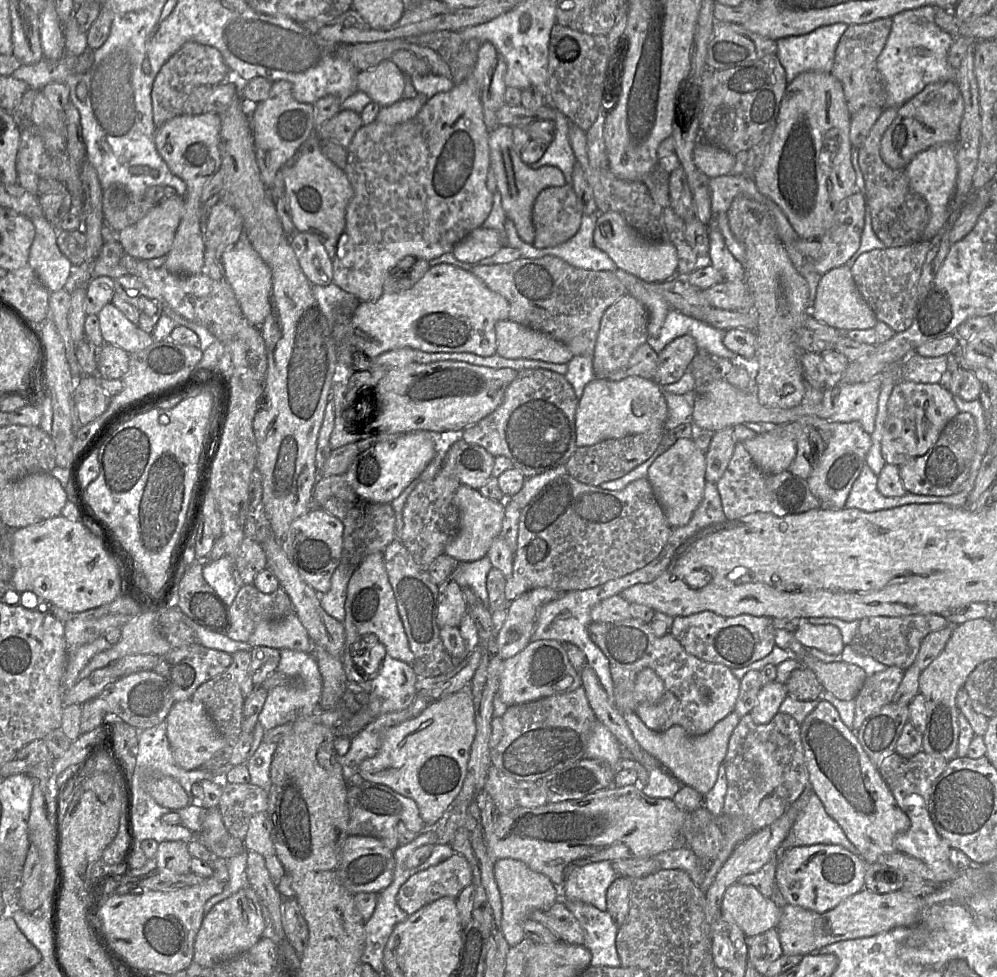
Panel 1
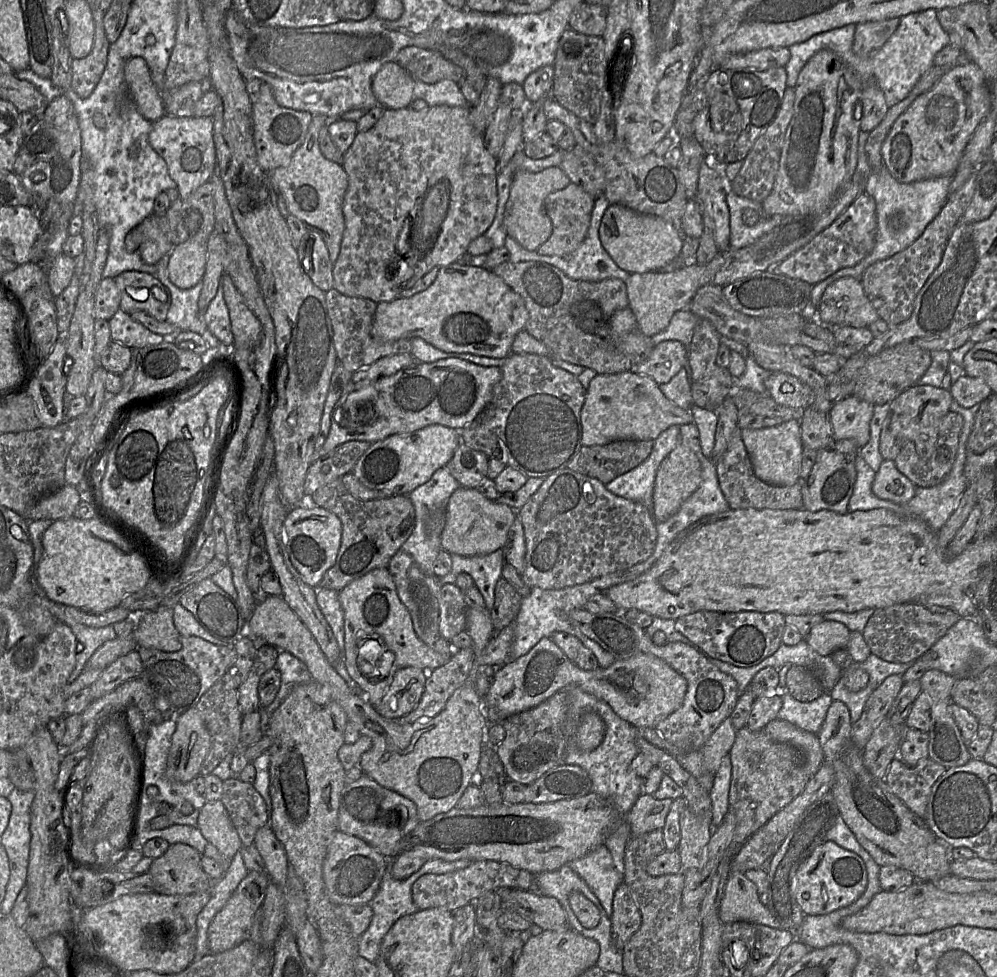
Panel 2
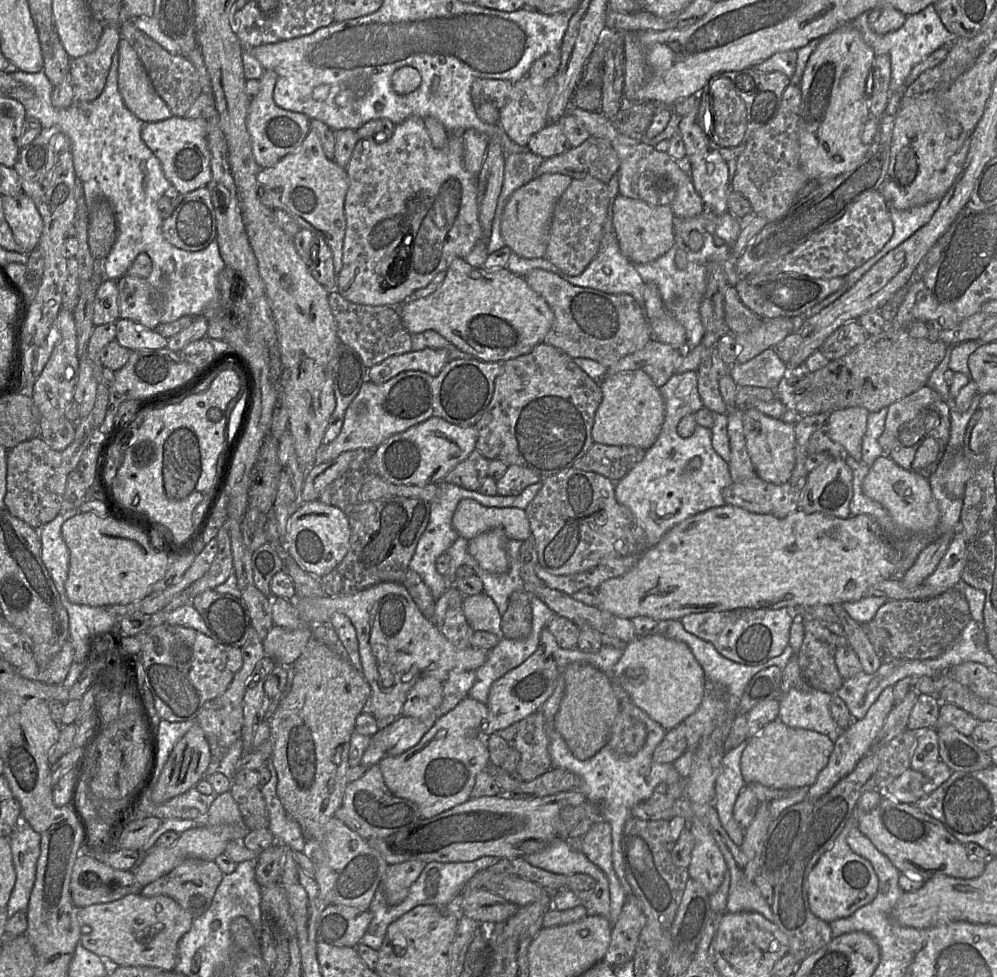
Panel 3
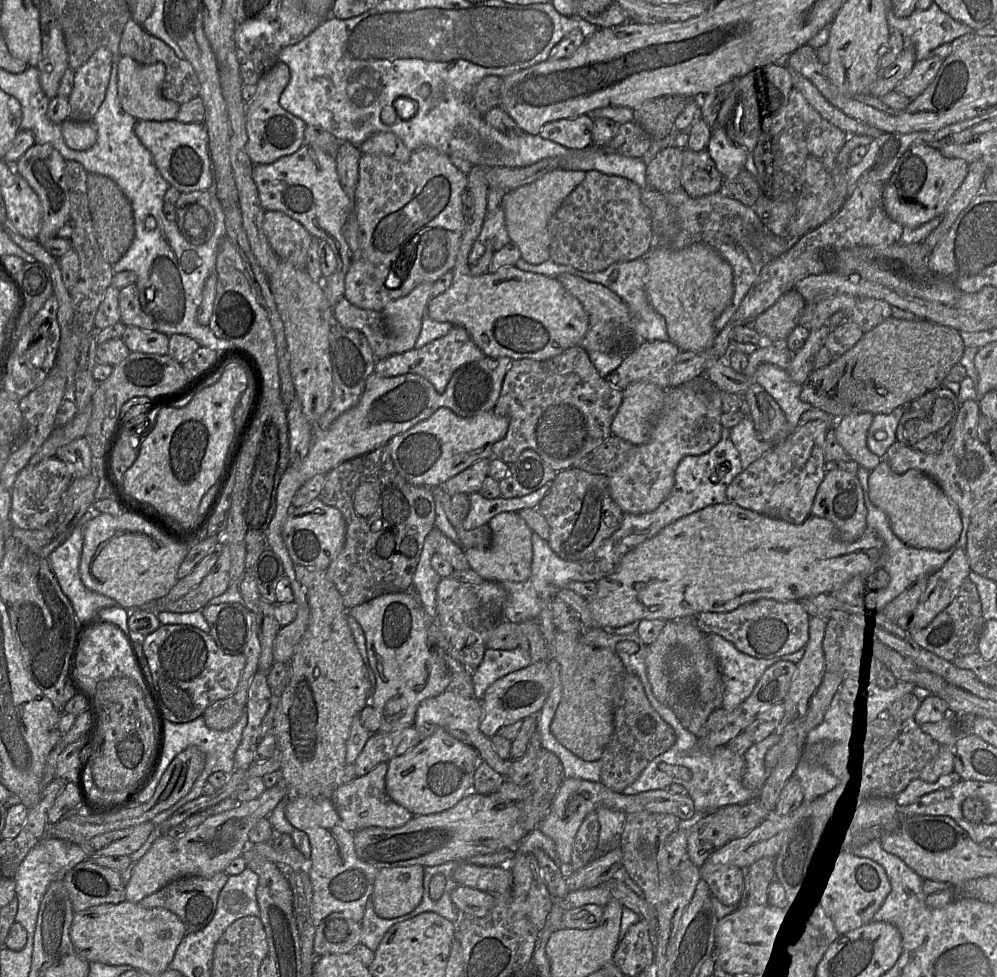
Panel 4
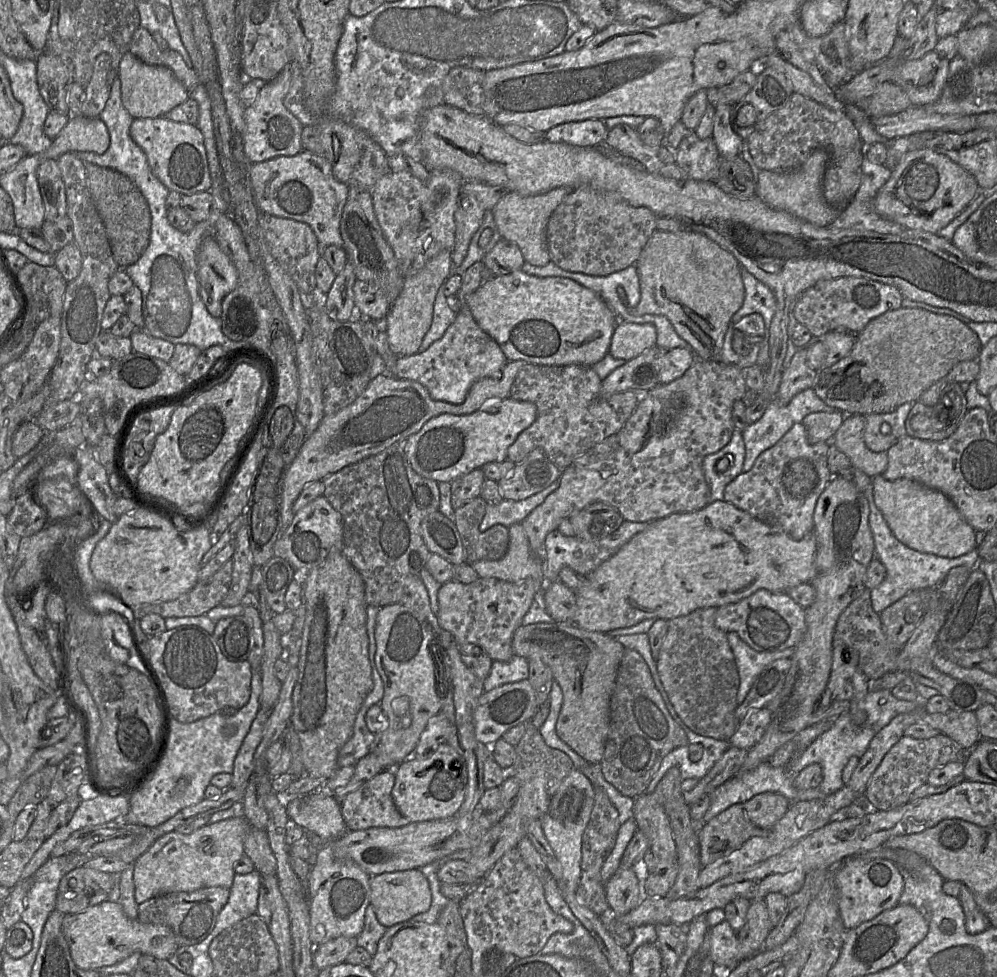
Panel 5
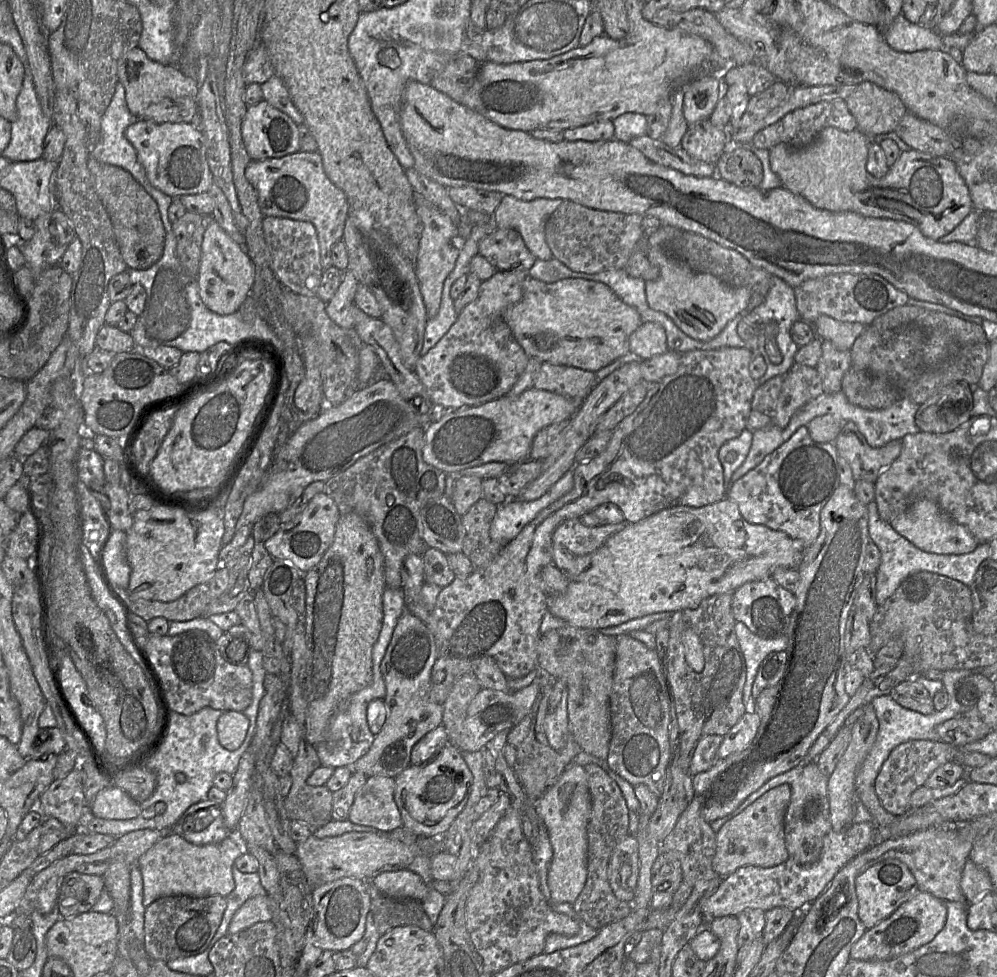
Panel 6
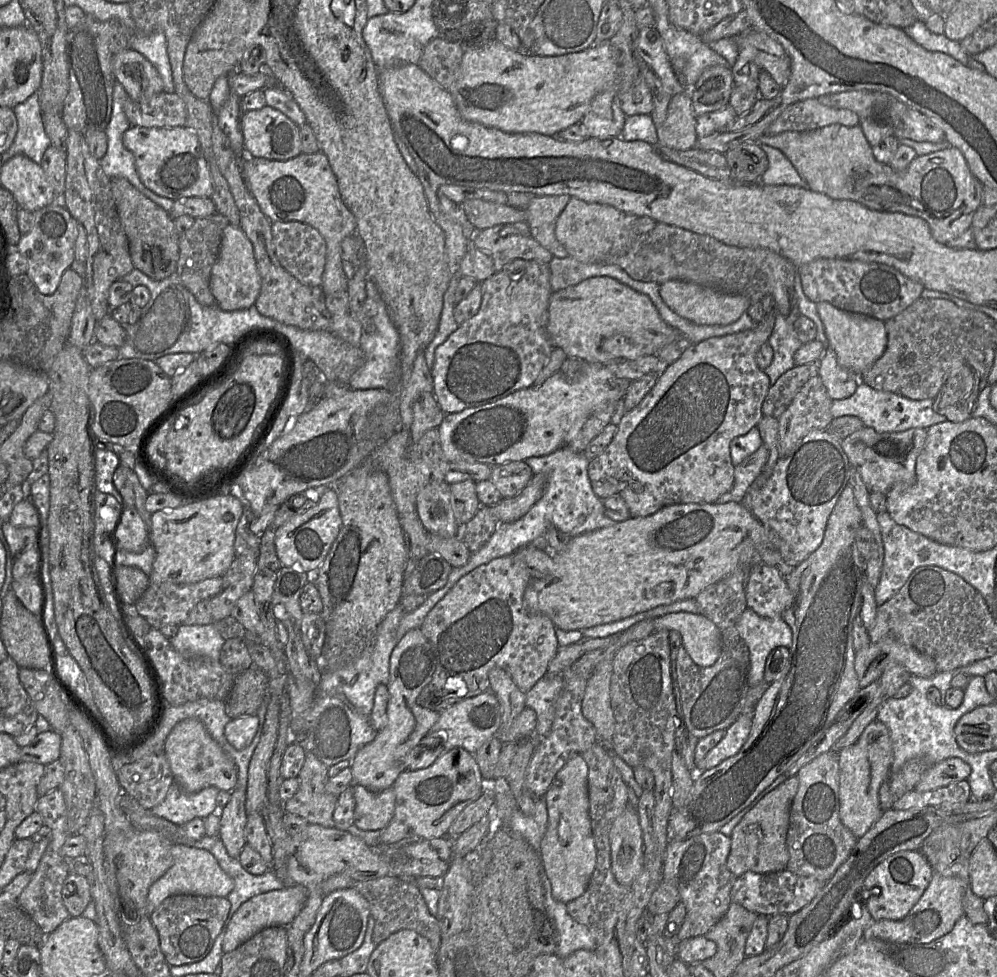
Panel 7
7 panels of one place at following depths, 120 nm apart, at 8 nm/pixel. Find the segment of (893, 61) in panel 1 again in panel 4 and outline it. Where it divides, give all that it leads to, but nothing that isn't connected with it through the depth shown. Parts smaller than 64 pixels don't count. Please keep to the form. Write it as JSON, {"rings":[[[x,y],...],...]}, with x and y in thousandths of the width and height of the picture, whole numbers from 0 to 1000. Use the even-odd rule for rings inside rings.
{"rings":[[[938,2],[928,10],[917,10],[908,18],[902,18],[891,10],[890,20],[894,33],[902,32],[908,43],[918,48],[920,62],[934,57],[942,46],[954,44],[977,31],[956,19]]]}

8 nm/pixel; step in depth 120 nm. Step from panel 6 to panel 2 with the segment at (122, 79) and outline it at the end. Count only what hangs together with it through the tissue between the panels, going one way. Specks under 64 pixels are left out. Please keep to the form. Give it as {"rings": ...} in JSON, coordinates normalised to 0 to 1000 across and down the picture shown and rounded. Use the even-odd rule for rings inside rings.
{"rings":[[[131,58],[125,66],[124,78],[132,101],[140,117],[150,125],[168,118],[160,93],[141,58]]]}

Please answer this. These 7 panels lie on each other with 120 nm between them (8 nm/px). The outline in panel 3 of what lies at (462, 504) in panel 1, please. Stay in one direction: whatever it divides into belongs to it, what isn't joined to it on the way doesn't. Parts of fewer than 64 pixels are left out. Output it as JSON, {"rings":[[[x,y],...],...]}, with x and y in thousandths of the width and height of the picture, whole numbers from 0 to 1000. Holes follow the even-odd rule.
{"rings":[[[463,511],[454,526],[453,538],[460,550],[472,553],[495,540],[505,541],[511,553],[533,550],[532,535],[522,520],[488,519],[474,511]]]}

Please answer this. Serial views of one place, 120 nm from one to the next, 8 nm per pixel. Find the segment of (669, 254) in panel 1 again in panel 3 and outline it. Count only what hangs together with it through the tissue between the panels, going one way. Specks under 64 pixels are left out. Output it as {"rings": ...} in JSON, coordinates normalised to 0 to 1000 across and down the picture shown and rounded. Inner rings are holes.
{"rings":[[[620,200],[614,212],[614,231],[622,257],[637,271],[651,269],[667,261],[677,250],[677,222],[672,210],[657,211]]]}

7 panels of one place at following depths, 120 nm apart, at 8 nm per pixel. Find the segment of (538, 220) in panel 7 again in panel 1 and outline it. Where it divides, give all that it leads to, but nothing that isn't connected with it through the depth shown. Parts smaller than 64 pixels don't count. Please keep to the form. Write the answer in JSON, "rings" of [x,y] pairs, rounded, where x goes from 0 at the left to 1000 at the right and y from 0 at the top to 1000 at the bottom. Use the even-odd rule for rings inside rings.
{"rings":[[[499,128],[490,135],[491,173],[497,182],[498,194],[504,202],[504,212],[508,222],[513,225],[521,243],[534,250],[537,245],[537,233],[534,225],[535,210],[544,194],[550,191],[568,189],[564,175],[557,170],[545,170],[535,173],[522,162],[515,147],[515,131],[510,128]]]}

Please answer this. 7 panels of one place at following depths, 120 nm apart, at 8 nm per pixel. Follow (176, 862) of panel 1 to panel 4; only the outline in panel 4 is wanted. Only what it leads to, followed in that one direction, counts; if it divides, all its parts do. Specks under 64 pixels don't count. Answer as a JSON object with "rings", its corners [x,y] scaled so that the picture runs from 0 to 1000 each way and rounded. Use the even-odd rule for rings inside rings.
{"rings":[[[225,892],[219,893],[212,898],[193,897],[181,899],[144,918],[136,925],[147,930],[168,930],[178,937],[183,943],[187,956],[198,954],[206,950],[213,942],[218,929],[220,915],[226,907],[228,900],[229,896]]]}

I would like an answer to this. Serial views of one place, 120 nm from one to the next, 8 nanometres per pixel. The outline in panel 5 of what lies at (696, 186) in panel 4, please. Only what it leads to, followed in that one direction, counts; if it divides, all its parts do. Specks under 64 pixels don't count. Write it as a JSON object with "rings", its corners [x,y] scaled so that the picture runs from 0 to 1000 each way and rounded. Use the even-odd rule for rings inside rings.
{"rings":[[[690,136],[676,154],[679,169],[688,177],[687,183],[717,185],[722,158],[713,140],[702,142]]]}

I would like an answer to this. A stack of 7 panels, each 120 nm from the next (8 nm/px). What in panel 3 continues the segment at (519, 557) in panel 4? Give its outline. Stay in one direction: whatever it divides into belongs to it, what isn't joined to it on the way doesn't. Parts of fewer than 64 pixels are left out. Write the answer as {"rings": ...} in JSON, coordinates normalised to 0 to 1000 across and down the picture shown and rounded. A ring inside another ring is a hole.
{"rings":[[[495,540],[472,552],[469,564],[483,582],[506,586],[511,580],[509,565],[511,554],[505,541]]]}

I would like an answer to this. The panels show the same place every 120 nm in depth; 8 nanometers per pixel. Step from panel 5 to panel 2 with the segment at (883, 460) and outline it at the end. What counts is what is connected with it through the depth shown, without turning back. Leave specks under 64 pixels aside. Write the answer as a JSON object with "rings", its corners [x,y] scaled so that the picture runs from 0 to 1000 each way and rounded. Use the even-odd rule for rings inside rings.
{"rings":[[[856,403],[839,411],[831,421],[836,448],[854,449],[862,460],[866,458],[873,448],[873,431],[877,416]]]}

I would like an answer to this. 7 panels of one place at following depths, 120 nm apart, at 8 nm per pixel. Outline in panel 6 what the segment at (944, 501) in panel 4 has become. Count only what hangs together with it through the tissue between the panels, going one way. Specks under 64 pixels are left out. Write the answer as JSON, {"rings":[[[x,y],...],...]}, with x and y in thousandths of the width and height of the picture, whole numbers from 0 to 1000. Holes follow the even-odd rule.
{"rings":[[[930,511],[919,513],[892,536],[920,561],[931,566],[964,568],[977,564],[982,558],[968,538],[959,535],[940,516]]]}

